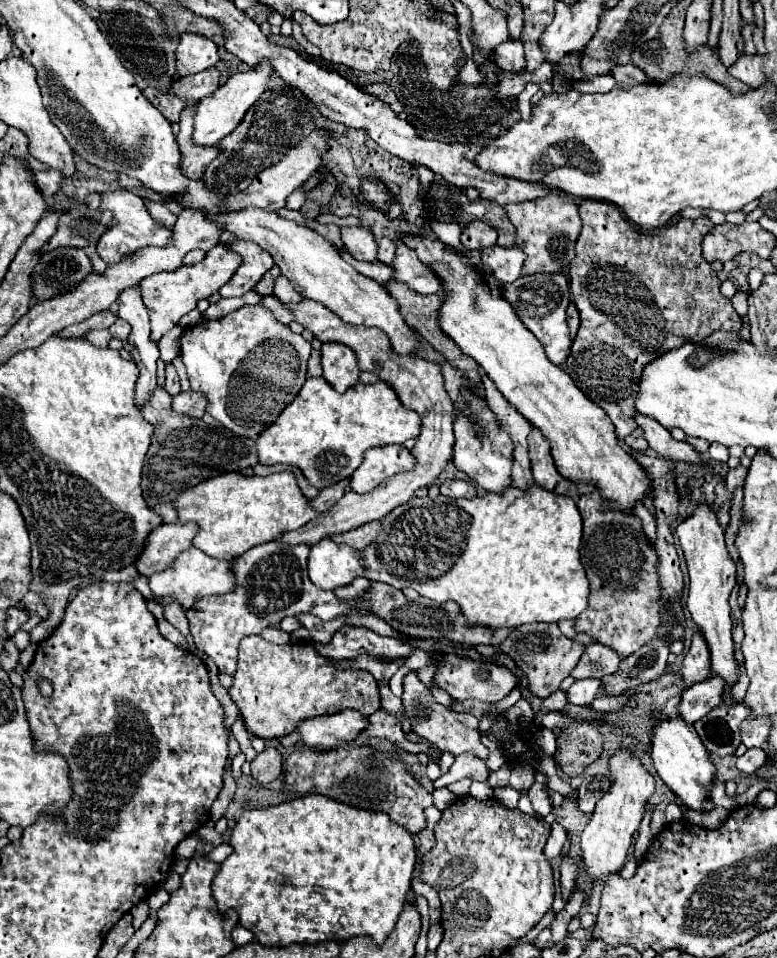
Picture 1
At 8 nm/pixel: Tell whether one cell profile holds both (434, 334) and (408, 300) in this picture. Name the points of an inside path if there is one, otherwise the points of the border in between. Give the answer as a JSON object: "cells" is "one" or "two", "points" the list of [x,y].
{"cells":"one","points":[[419,316]]}

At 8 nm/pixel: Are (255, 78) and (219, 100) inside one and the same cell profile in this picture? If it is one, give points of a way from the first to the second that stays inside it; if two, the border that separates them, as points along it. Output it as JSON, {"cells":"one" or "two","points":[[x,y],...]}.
{"cells":"one","points":[[236,88]]}

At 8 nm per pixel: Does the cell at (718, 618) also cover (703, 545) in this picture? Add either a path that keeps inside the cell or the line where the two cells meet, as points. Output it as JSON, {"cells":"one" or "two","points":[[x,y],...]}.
{"cells":"one","points":[[714,579]]}

